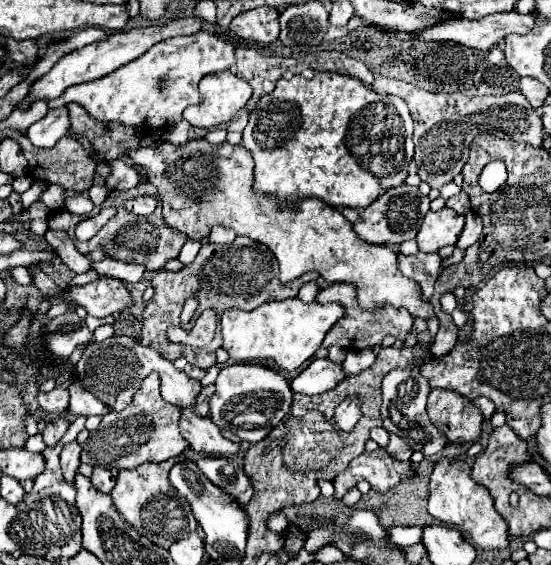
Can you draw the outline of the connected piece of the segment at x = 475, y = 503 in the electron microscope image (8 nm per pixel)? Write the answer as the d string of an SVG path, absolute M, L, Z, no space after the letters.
M438 459L428 483L428 513L448 527L462 531L474 545L482 549L508 547L508 525L504 517L494 509L494 501L486 487L480 487L470 477L470 465L458 459Z

